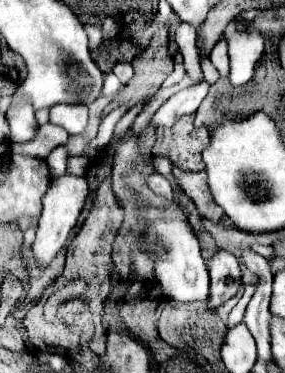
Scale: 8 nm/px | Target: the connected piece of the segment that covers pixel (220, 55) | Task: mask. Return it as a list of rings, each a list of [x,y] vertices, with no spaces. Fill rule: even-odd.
[[[221,37],[221,41],[213,47],[211,51],[211,63],[215,65],[215,69],[219,71],[221,77],[227,77],[229,75],[229,61],[227,61],[227,43],[225,39]]]

